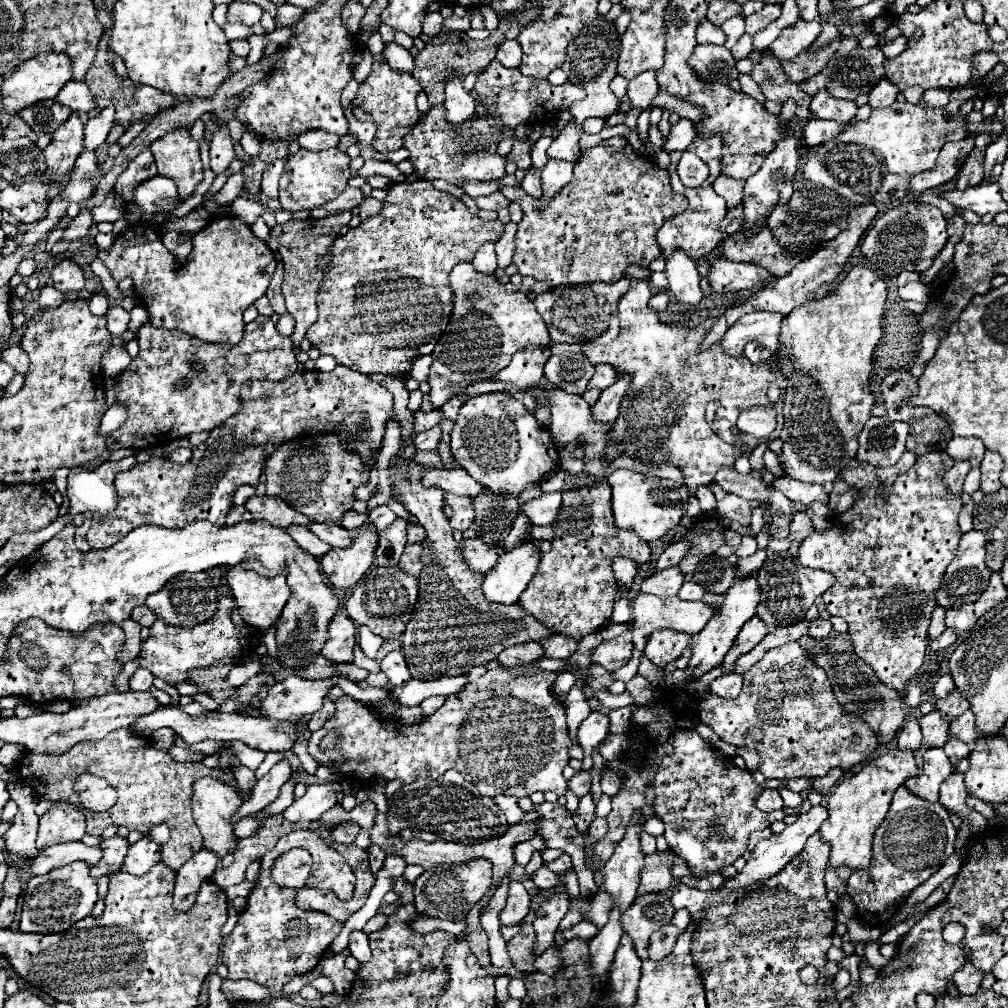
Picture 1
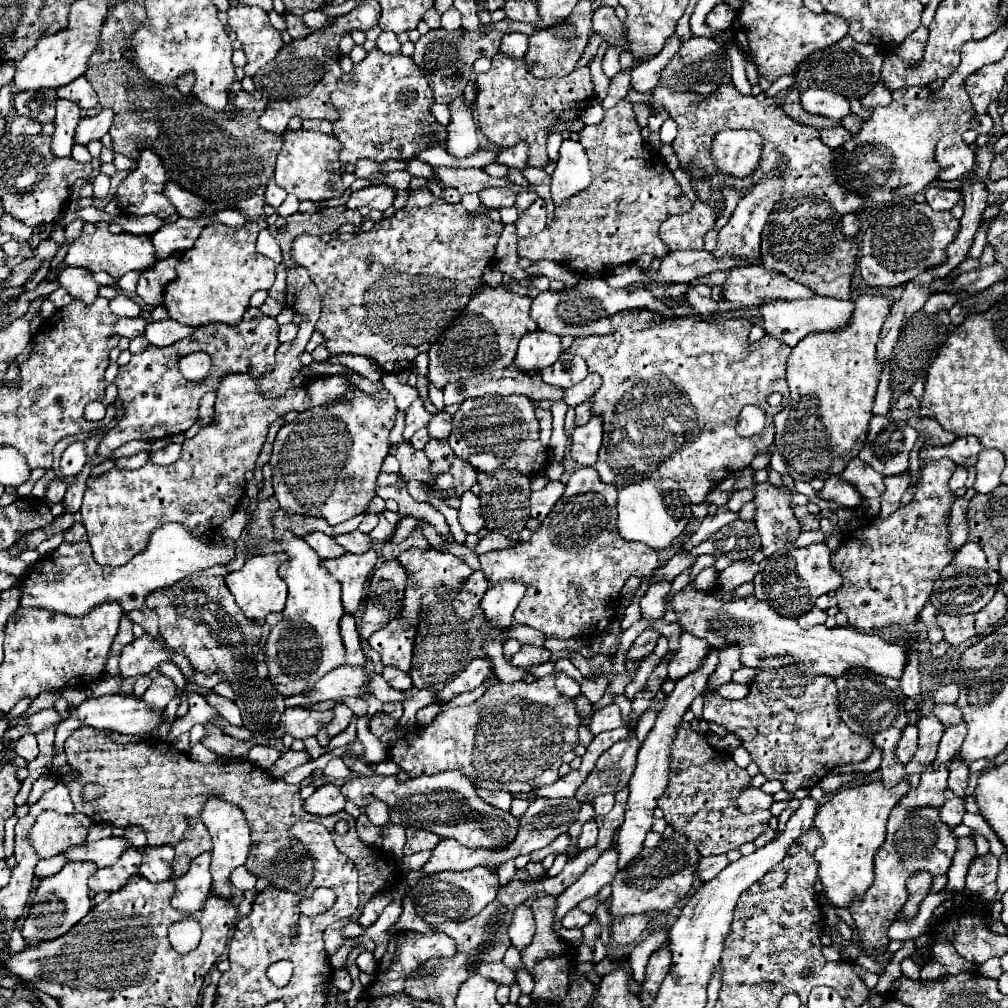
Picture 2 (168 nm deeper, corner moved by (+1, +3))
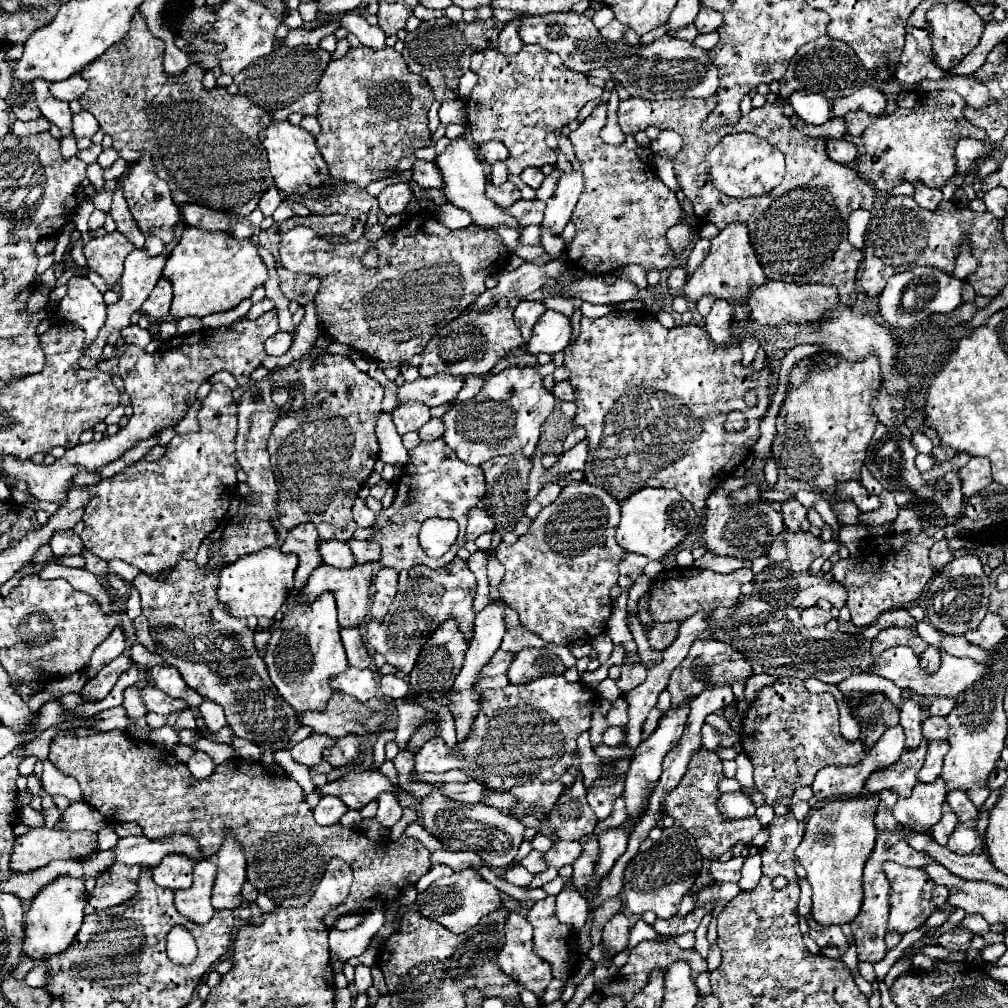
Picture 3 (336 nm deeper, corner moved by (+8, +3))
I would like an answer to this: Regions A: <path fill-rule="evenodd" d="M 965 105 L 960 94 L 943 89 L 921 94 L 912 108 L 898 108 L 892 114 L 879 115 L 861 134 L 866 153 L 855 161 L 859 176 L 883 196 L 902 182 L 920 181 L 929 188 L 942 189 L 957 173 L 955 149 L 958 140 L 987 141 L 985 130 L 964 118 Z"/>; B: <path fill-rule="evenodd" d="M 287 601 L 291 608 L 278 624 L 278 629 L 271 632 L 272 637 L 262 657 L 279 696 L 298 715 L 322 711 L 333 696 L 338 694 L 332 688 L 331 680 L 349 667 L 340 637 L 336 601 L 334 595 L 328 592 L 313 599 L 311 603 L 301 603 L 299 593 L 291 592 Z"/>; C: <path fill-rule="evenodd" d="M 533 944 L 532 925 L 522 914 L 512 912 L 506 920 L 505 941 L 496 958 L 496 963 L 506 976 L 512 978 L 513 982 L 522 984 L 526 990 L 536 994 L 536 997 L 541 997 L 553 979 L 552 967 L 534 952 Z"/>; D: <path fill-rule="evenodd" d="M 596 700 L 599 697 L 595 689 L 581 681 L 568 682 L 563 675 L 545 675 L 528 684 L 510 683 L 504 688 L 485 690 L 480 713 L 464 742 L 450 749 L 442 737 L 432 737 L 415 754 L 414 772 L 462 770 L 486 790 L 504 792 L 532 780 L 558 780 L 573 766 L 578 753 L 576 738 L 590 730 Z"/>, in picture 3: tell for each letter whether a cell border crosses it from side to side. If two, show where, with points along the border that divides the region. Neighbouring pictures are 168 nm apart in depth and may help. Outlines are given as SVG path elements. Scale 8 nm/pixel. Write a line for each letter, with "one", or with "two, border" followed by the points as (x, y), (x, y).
A: one
B: one
C: one
D: one

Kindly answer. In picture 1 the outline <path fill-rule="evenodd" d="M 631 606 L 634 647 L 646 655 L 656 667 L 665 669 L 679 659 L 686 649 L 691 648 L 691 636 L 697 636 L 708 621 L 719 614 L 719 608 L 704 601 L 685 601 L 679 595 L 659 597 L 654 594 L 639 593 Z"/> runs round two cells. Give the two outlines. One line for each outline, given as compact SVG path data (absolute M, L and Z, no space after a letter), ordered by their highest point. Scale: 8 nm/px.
M639 593L633 600L631 606L632 622L630 630L633 634L634 647L644 655L645 644L647 638L652 632L658 629L674 629L679 633L686 633L688 636L697 636L706 627L708 621L712 620L719 614L719 608L709 605L709 602L704 601L685 601L679 595L670 597L659 597L654 594Z
M665 628L652 632L647 638L643 653L656 667L665 669L689 648L691 648L691 636Z

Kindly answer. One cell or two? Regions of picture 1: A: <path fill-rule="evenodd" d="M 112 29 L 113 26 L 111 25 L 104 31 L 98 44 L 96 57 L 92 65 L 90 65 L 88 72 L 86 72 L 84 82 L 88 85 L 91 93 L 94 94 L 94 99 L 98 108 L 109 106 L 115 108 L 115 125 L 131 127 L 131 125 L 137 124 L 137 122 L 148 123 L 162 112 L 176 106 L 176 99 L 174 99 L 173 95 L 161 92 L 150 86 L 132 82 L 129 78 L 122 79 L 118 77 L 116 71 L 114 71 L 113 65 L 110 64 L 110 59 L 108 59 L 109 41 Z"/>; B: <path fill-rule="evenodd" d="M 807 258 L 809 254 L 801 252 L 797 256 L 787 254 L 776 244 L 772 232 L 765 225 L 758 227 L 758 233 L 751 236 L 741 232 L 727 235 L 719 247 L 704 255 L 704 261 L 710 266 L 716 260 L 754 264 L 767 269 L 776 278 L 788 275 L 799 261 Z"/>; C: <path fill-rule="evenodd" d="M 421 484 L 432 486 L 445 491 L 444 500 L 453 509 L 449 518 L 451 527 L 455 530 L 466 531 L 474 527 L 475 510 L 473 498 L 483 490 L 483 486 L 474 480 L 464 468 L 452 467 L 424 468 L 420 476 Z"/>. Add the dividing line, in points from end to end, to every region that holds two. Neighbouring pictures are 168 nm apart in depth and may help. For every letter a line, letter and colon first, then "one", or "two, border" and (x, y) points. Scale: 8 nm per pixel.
A: one
B: one
C: two, border (445, 493), (451, 492), (467, 495), (472, 498)

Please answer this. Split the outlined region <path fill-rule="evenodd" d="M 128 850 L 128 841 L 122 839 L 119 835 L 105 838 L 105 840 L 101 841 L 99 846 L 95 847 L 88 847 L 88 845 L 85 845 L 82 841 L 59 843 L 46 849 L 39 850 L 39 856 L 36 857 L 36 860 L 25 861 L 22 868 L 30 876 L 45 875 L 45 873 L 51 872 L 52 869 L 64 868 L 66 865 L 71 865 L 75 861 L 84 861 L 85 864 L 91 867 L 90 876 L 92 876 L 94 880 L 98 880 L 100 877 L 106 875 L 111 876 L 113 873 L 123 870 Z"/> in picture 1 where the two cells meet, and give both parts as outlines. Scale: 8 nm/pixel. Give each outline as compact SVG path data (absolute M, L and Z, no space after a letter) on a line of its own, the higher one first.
M114 835L110 838L105 838L99 844L103 848L103 857L101 863L95 865L95 868L90 869L90 876L94 880L100 879L106 875L111 876L123 870L123 865L129 850L129 843L122 839L119 835Z
M82 841L59 843L46 849L39 850L36 860L25 861L23 870L30 876L45 875L52 869L64 868L75 861L84 861L91 868L101 863L103 848L88 847Z

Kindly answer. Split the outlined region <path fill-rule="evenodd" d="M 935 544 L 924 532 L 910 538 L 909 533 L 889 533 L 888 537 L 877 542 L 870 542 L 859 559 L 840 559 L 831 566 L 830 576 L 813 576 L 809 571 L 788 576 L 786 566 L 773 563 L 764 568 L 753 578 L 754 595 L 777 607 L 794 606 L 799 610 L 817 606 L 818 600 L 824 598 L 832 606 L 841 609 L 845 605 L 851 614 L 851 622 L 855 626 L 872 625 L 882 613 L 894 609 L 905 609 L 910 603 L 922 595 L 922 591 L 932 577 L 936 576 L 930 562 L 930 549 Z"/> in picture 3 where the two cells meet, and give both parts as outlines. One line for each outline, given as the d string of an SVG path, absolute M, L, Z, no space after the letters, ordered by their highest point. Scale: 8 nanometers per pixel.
M924 532L910 538L909 533L889 533L888 537L870 542L859 559L840 559L829 572L848 594L846 606L855 626L872 625L882 613L894 609L905 609L922 595L932 577L936 576L930 562L930 549L935 544Z
M782 562L773 563L771 566L764 568L759 574L756 574L753 578L753 584L755 585L753 596L760 598L760 600L775 604L777 607L781 607L781 605L794 606L799 610L817 606L816 604L821 598L828 600L837 609L841 609L846 605L848 596L844 586L835 581L834 578L830 578L830 576L813 576L809 571L788 576L788 570Z

